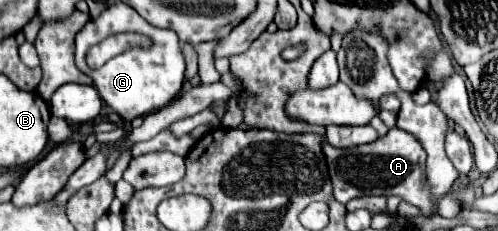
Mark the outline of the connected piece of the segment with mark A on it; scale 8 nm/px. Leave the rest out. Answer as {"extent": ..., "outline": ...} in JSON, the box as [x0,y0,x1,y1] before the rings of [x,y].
{"extent":[322,127,438,215],"outline":[[[394,127],[384,137],[368,145],[360,145],[352,149],[336,149],[326,143],[322,149],[328,161],[328,171],[338,203],[346,205],[350,199],[356,199],[362,193],[386,195],[386,197],[400,195],[406,203],[418,207],[422,215],[438,213],[438,203],[432,199],[428,181],[424,179],[424,167],[426,167],[424,147],[420,147],[420,141],[408,135],[408,131]]]}

